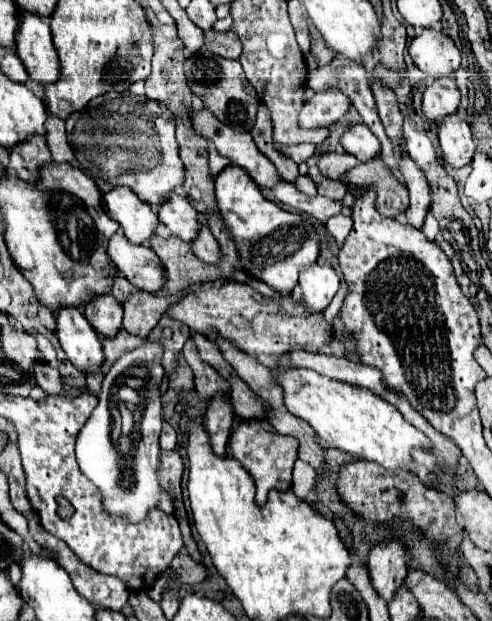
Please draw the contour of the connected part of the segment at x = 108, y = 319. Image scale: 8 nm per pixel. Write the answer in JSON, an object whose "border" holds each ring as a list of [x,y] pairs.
{"border":[[[99,296],[95,300],[91,300],[85,308],[83,314],[87,318],[87,322],[95,328],[95,332],[99,336],[105,338],[113,338],[119,330],[121,330],[121,322],[123,322],[123,306],[111,296]]]}

